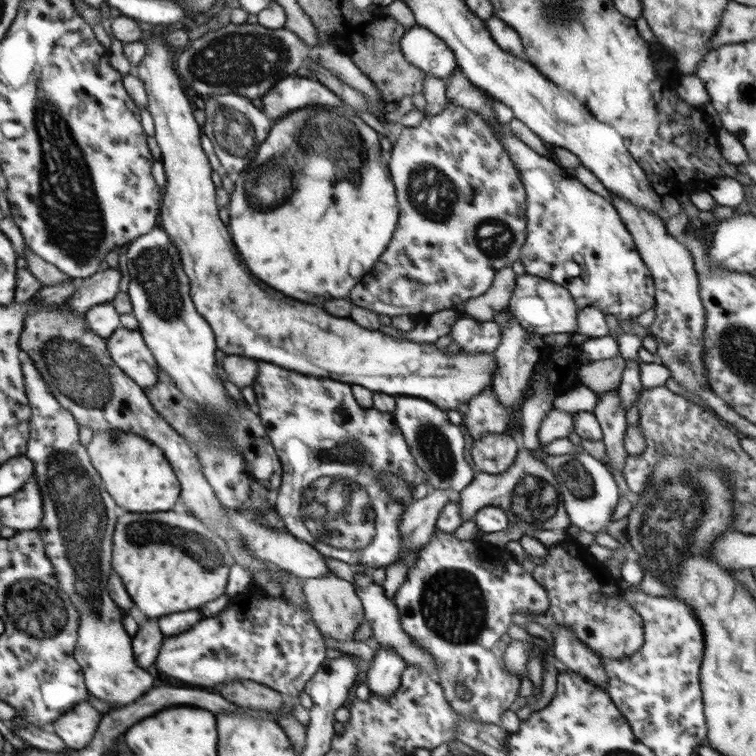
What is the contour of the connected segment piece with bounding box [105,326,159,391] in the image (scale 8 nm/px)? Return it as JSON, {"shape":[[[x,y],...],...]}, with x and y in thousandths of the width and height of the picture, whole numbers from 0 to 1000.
{"shape":[[[159,431],[139,451],[153,484],[189,517],[198,516],[209,505],[209,481],[183,435],[169,437]]]}

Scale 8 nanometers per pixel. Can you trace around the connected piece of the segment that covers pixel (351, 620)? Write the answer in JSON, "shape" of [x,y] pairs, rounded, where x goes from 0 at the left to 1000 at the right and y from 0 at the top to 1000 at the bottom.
{"shape":[[[439,757],[421,765],[402,766],[399,771],[409,810],[423,836],[450,849],[467,847],[471,831],[483,820],[481,802],[471,786],[470,774]]]}

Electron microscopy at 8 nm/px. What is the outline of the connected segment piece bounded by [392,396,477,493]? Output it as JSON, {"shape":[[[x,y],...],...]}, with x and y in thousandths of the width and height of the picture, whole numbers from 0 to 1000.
{"shape":[[[524,524],[519,546],[534,582],[541,587],[550,615],[563,628],[562,639],[567,646],[593,646],[610,652],[624,638],[631,622],[622,619],[614,606],[616,579],[608,563],[594,557],[591,544],[553,525]]]}

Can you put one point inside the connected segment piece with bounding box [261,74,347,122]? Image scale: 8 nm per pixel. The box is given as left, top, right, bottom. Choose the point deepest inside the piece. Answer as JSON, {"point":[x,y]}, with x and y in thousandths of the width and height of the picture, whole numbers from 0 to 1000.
{"point":[386,123]}

